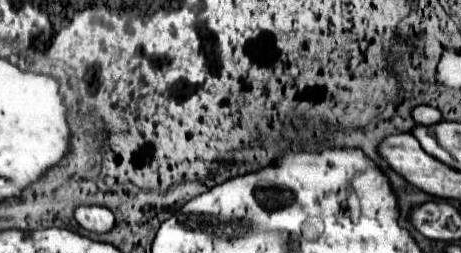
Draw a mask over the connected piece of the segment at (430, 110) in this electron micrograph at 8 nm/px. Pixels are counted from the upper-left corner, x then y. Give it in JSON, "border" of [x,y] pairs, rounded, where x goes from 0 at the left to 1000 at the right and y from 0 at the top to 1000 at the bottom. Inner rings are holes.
{"border":[[[922,415],[900,423],[900,431],[896,431],[896,462],[900,462],[900,478],[913,486],[913,494],[948,494],[948,486],[961,478],[961,455],[957,455],[952,431],[944,431],[944,423],[922,423]]]}

